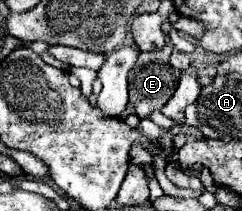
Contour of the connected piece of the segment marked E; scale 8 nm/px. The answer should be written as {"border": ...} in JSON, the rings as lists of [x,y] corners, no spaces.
{"border":[[[172,47],[140,53],[136,65],[128,73],[130,105],[140,119],[148,119],[152,111],[160,111],[174,95],[180,71],[170,65]]]}

